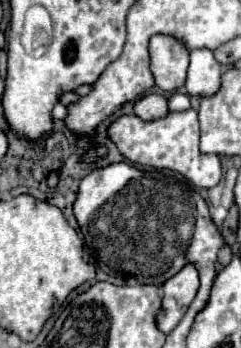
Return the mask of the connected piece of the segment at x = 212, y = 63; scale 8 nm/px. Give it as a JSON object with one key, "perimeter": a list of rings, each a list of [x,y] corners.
{"perimeter":[[[204,48],[190,52],[190,68],[186,78],[186,92],[190,96],[214,96],[220,90],[220,76],[220,64],[210,50]]]}

